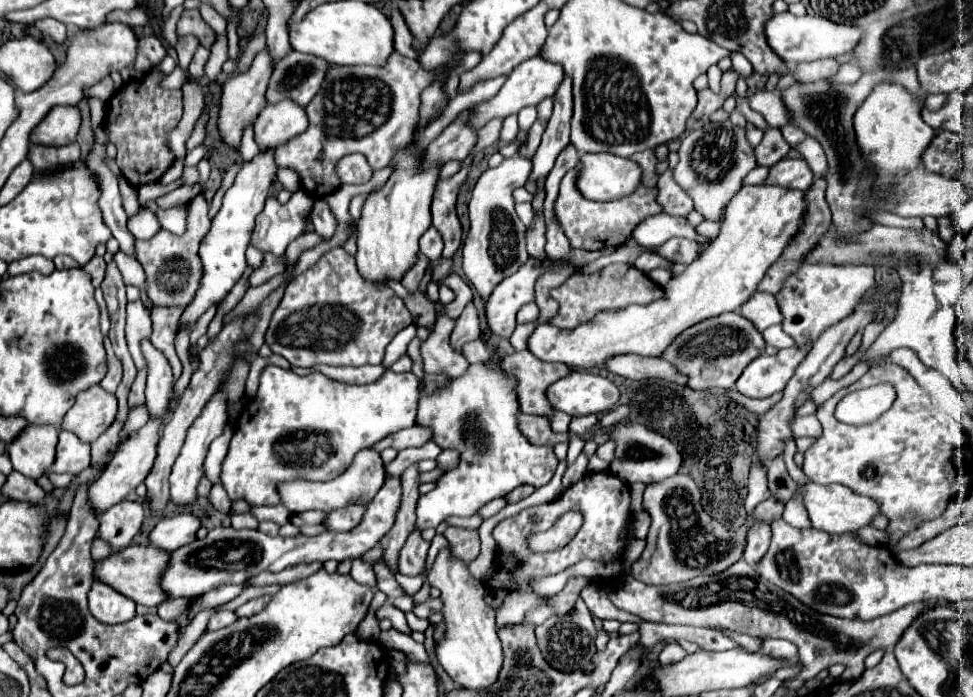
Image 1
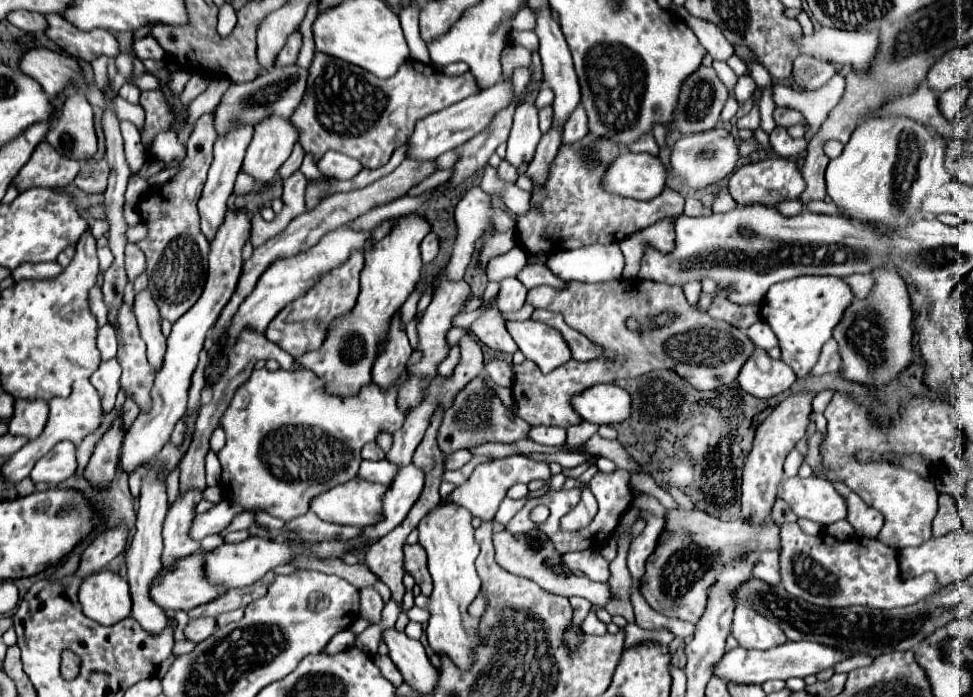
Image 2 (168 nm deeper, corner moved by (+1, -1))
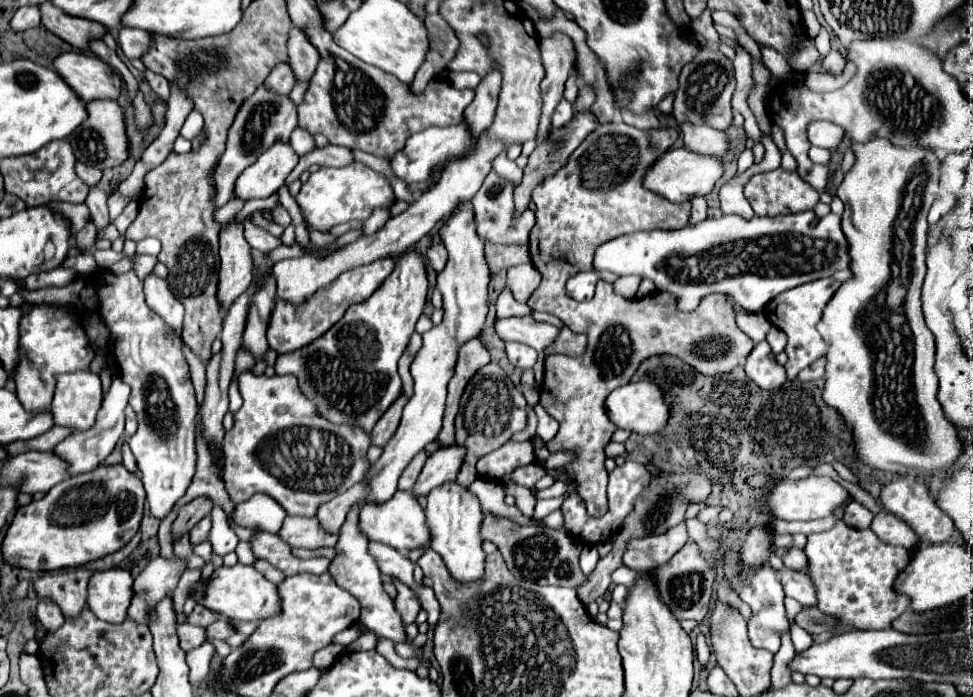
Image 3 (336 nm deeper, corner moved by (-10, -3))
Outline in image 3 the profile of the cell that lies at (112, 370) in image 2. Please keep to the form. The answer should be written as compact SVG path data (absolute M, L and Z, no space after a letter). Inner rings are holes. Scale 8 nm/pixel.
M119 377L113 379L111 383L111 389L109 393L105 395L103 399L103 405L97 413L97 421L93 425L93 429L87 429L87 431L75 431L71 433L65 441L61 441L53 453L57 453L57 457L61 457L63 461L67 461L67 473L69 475L79 475L79 473L87 473L87 471L93 471L97 465L101 465L105 461L105 457L115 449L119 437L123 435L123 425L125 425L125 405L127 405L127 399L129 399L129 385L125 385Z

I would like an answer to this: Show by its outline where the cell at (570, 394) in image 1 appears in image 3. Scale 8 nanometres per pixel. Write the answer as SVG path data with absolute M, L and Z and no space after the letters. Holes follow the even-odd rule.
M651 381L627 383L615 389L607 397L605 407L619 429L641 435L659 433L669 419L665 397L661 397L661 389Z

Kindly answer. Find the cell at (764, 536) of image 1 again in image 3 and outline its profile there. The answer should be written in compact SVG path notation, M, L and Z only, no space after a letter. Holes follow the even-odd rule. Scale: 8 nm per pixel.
M783 569L779 571L779 579L787 597L797 599L801 605L817 605L817 595L813 593L813 581L809 581L807 573Z

